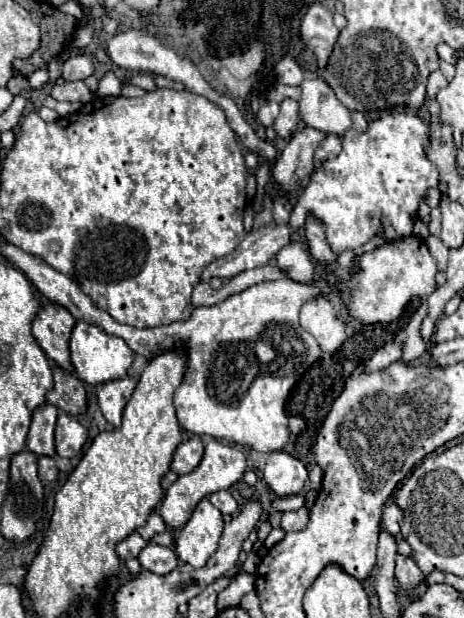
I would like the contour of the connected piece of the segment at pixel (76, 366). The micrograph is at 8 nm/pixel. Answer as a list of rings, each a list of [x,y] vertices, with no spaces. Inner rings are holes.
[[[77,321],[73,327],[71,339],[69,339],[69,351],[71,351],[71,365],[75,375],[89,385],[99,385],[99,383],[125,377],[135,359],[135,353],[127,347],[127,343],[121,337],[107,335],[103,329],[95,325],[87,325],[83,321]]]

